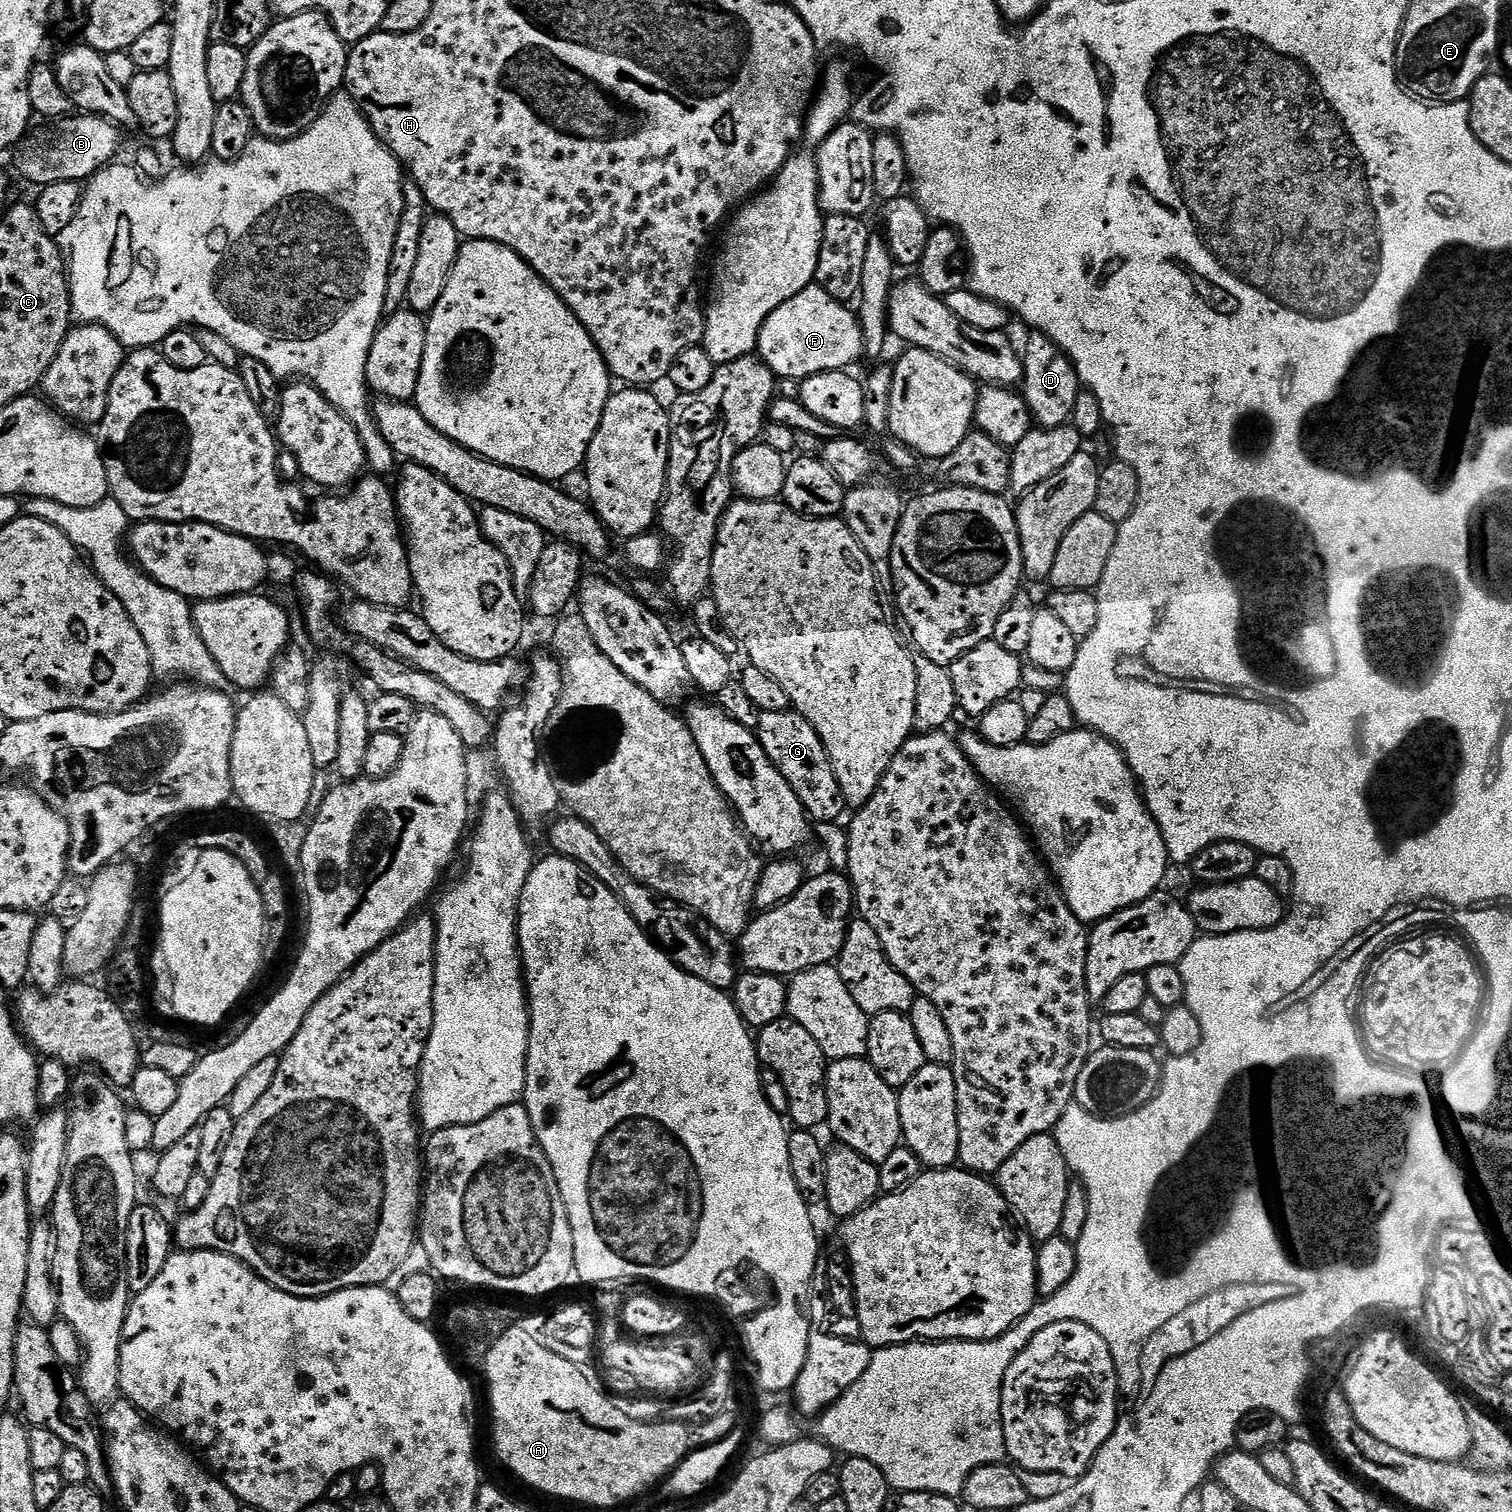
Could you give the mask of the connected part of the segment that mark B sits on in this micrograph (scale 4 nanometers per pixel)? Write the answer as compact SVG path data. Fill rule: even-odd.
M76 114L59 121L55 128L52 140L33 135L25 139L19 149L20 172L35 186L67 180L87 182L119 157L116 155L120 152L121 129L101 116Z

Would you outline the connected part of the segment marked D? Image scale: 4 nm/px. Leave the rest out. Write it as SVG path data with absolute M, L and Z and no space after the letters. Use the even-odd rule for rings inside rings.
M1033 331L1028 340L1028 349L1023 349L1024 379L1022 394L1032 411L1032 419L1042 428L1062 428L1071 421L1074 414L1074 402L1082 390L1080 376L1076 373L1068 353L1063 352L1048 336Z

